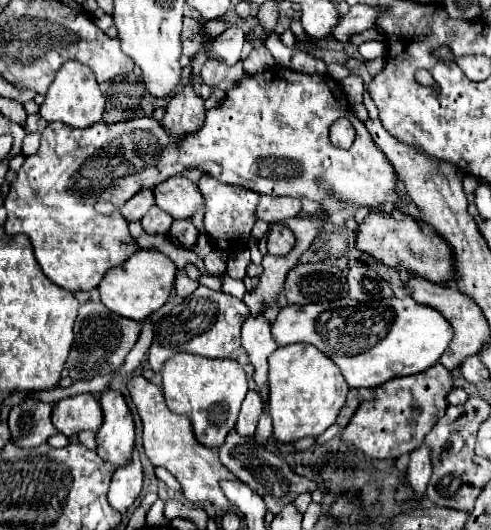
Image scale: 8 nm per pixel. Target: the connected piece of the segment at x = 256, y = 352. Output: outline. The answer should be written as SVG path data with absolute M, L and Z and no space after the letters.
M250 316L242 326L242 348L250 356L254 366L254 382L258 386L258 394L262 396L264 404L268 402L268 356L278 348L270 334L270 322L260 316Z

